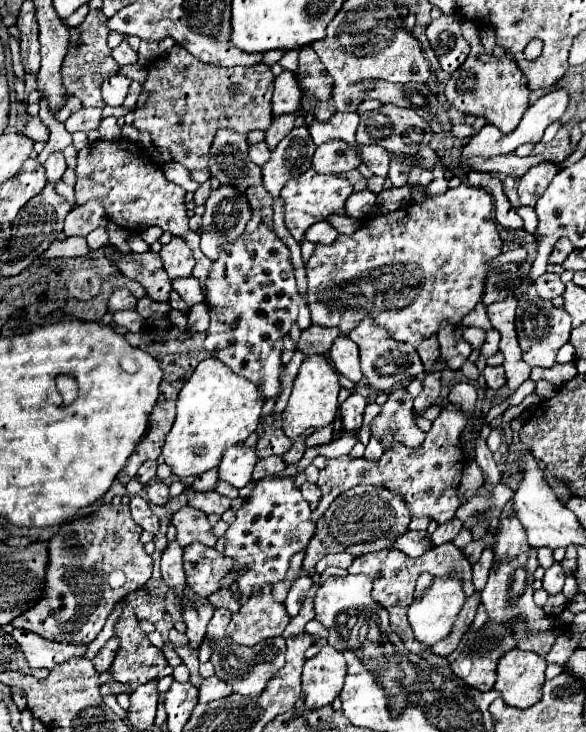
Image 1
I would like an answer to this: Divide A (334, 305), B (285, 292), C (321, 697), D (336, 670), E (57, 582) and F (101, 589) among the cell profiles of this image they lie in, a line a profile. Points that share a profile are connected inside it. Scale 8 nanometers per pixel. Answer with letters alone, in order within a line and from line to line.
A
B
C D
E F

